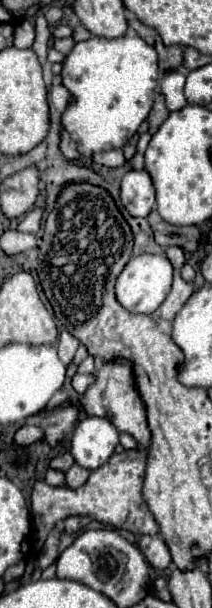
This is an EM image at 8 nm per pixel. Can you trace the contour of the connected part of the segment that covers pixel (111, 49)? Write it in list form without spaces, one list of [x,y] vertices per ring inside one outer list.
[[[138,36],[114,40],[90,38],[76,42],[64,60],[62,84],[74,94],[76,102],[62,114],[62,124],[76,142],[78,152],[92,156],[96,152],[122,148],[150,114],[158,82],[156,50]]]

